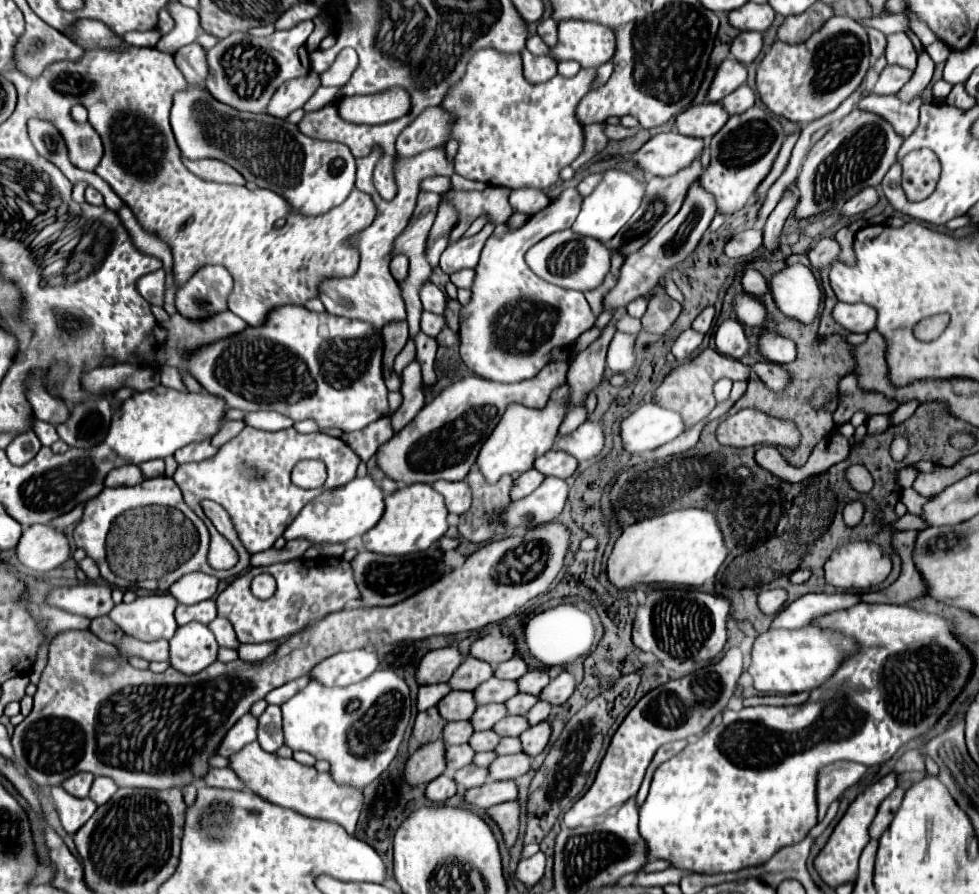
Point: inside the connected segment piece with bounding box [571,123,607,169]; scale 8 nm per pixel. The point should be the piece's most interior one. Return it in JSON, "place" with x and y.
{"place":[595,141]}

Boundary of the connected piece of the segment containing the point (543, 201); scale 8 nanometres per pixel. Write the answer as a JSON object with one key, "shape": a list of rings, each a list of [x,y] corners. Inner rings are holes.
{"shape":[[[533,187],[511,189],[509,199],[511,199],[509,203],[513,205],[513,209],[521,211],[525,215],[535,215],[535,213],[539,213],[549,203],[549,197],[545,195],[545,191],[533,189]]]}

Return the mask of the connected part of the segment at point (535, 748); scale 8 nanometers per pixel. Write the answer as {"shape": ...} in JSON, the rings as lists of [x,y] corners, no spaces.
{"shape":[[[547,721],[529,727],[529,729],[527,729],[525,733],[521,733],[521,737],[519,737],[519,739],[521,739],[523,753],[529,755],[529,757],[539,755],[539,753],[545,749],[545,745],[547,745],[549,735],[551,735],[551,727],[549,727]]]}

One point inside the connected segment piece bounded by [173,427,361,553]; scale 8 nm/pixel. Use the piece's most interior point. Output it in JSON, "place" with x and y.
{"place":[250,476]}

